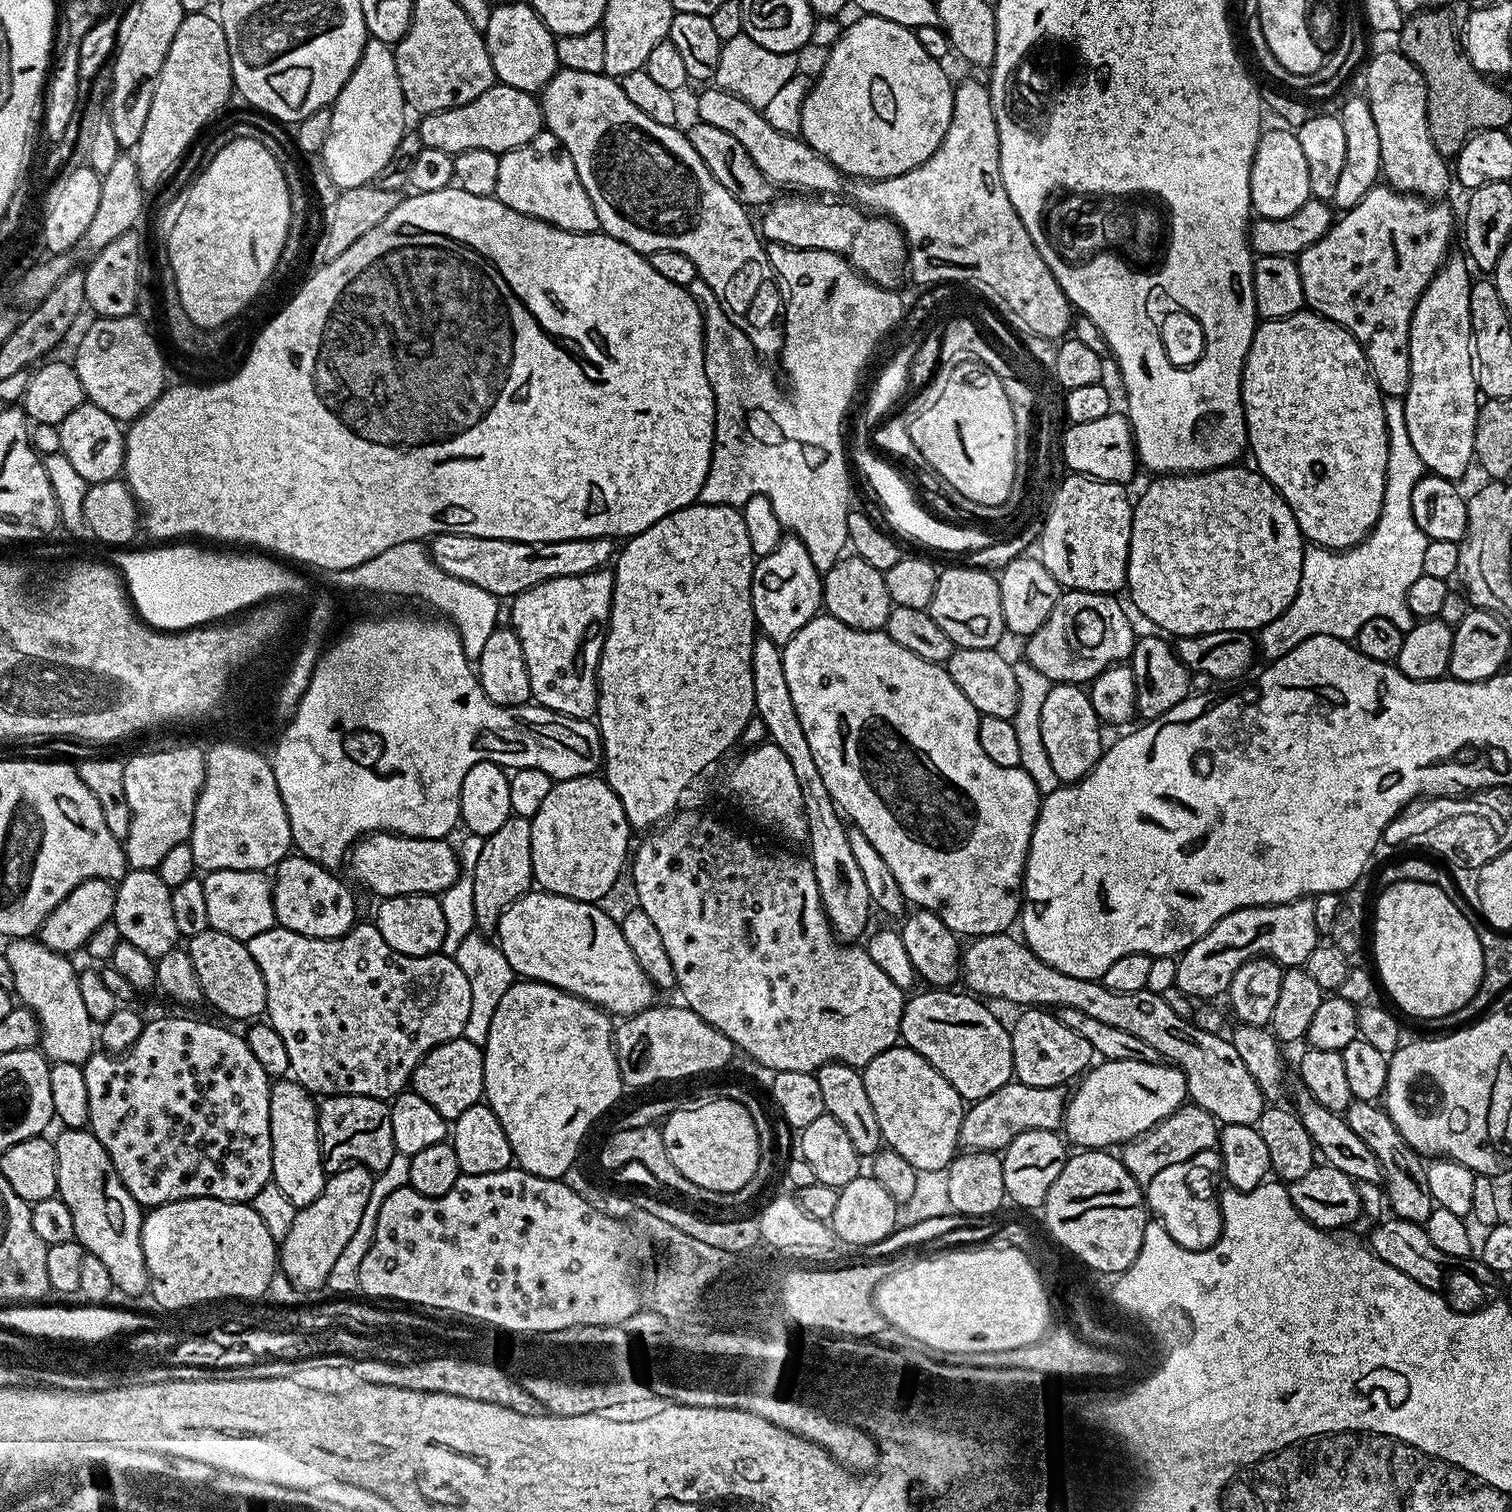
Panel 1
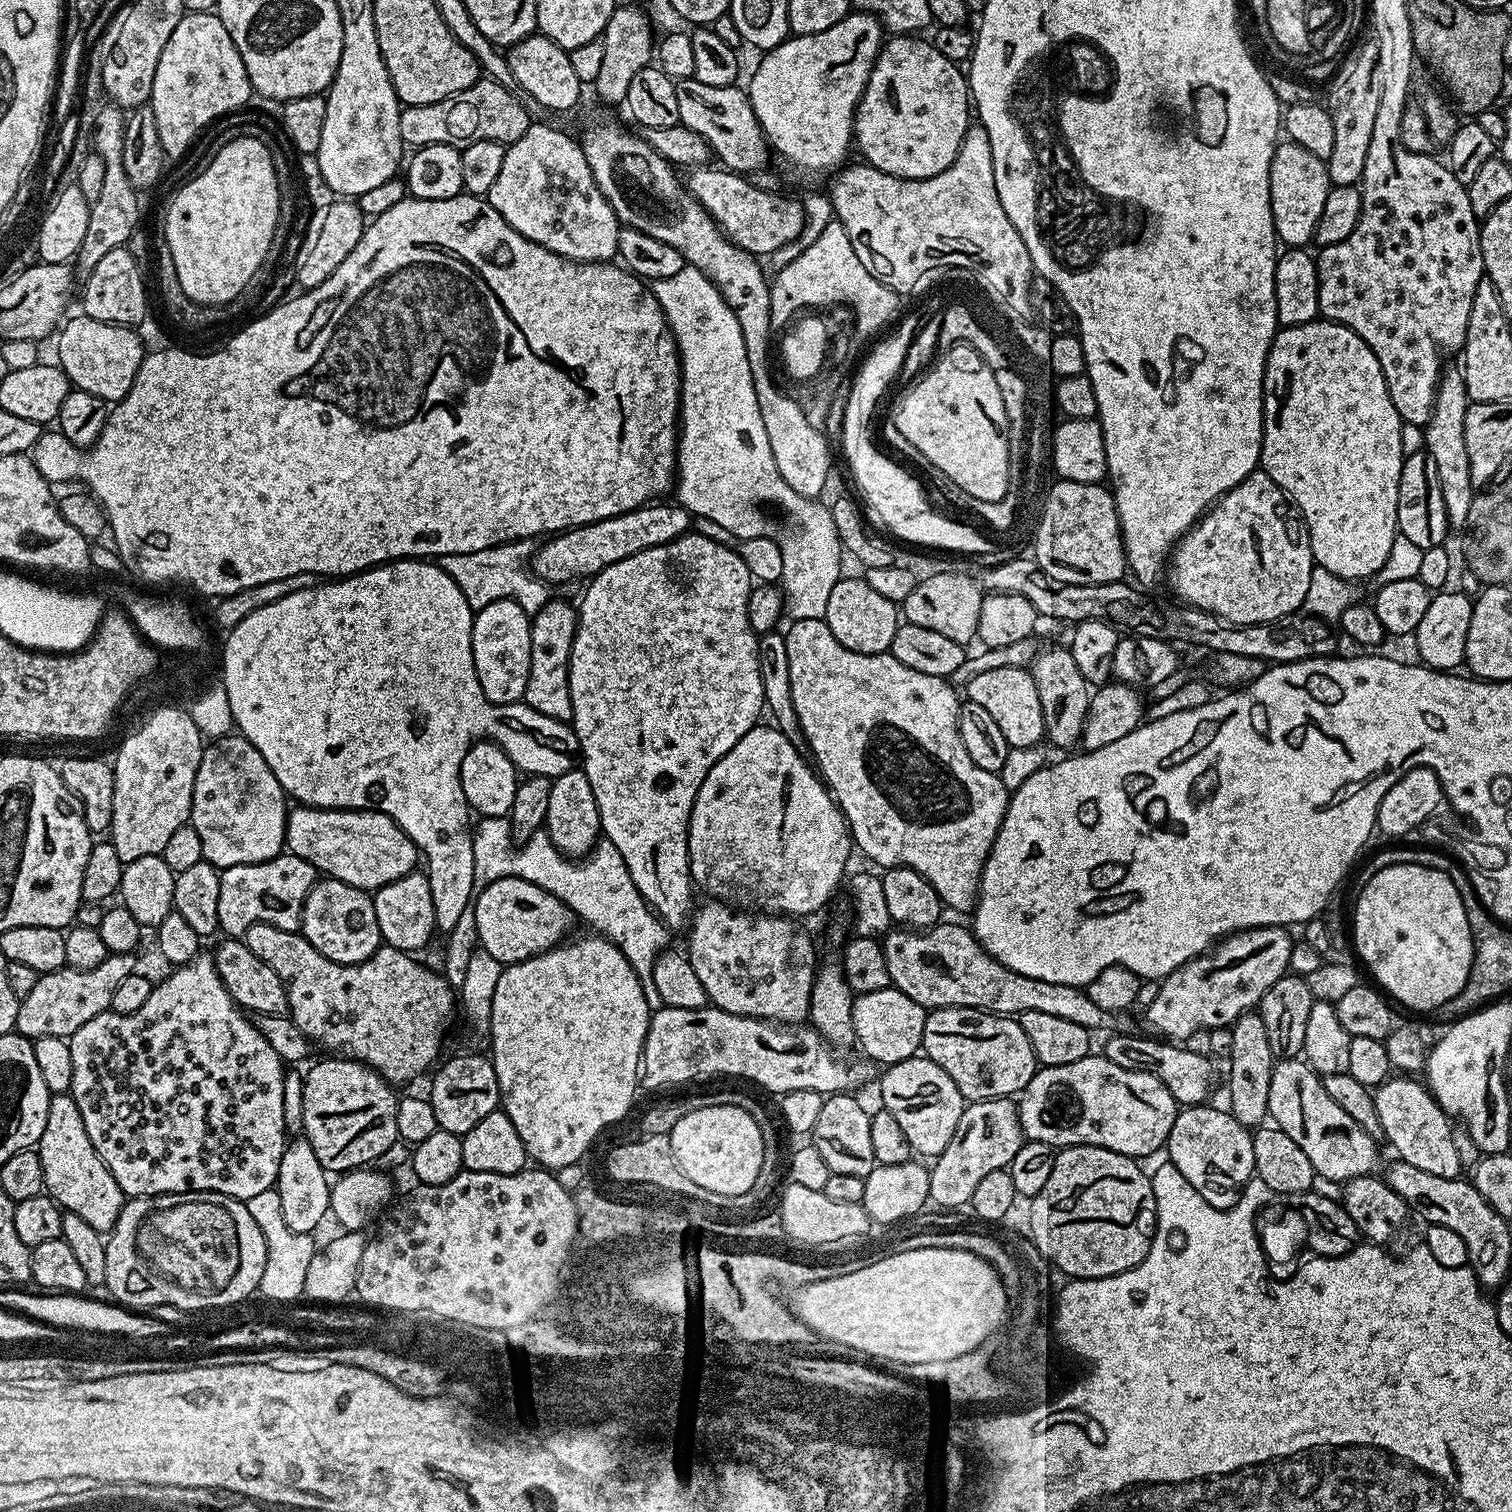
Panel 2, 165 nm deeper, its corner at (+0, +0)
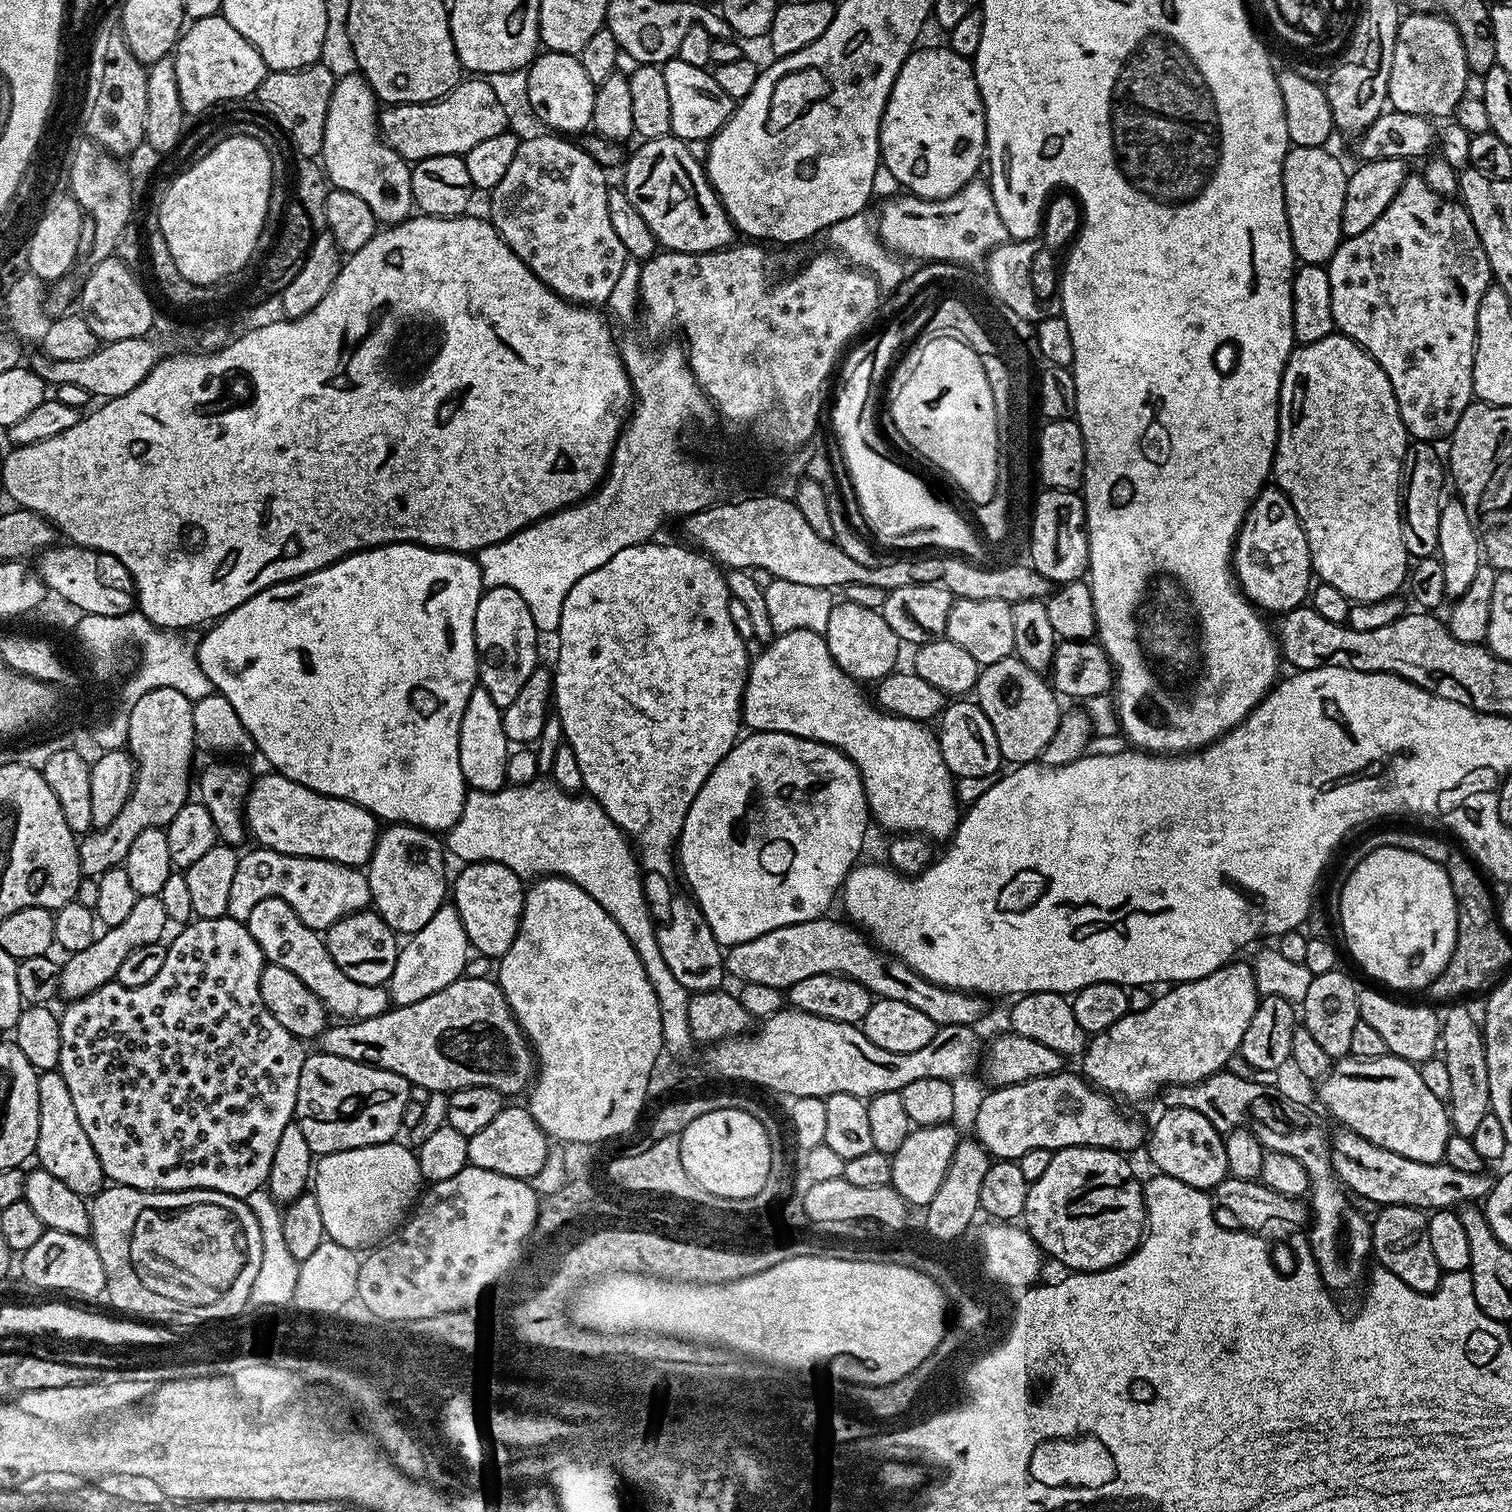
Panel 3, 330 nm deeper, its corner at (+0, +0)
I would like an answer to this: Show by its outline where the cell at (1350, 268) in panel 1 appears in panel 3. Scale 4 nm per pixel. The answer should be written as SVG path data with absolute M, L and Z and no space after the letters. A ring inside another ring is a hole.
M1412 174L1405 180L1403 186L1398 190L1398 194L1394 194L1394 202L1390 202L1390 206L1386 206L1386 210L1382 210L1382 218L1378 218L1378 222L1374 222L1374 226L1369 226L1367 230L1362 230L1362 234L1354 234L1353 236L1341 239L1338 250L1334 250L1334 254L1328 260L1326 265L1328 269L1328 277L1330 278L1330 306L1334 310L1334 322L1336 328L1343 335L1351 338L1355 344L1361 344L1368 353L1372 355L1378 362L1378 366L1382 366L1382 370L1386 370L1386 378L1390 378L1390 386L1394 390L1394 398L1398 402L1398 414L1402 414L1402 422L1406 426L1409 437L1412 440L1427 440L1429 442L1440 442L1445 438L1451 437L1454 426L1458 426L1458 418L1462 418L1462 410L1466 410L1466 406L1473 403L1472 394L1472 375L1474 374L1474 354L1476 353L1476 323L1478 322L1478 302L1482 302L1482 294L1486 294L1488 285L1493 283L1492 271L1490 270L1490 262L1486 258L1486 250L1482 246L1482 242L1478 238L1478 230L1474 230L1474 222L1470 222L1470 214L1464 209L1463 204L1455 199L1436 193L1424 181L1423 175Z

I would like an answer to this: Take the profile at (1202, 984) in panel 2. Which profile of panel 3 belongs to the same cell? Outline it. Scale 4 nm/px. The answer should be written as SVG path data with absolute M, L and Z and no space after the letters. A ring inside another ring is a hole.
M1229 962L1223 968L1206 974L1206 978L1185 980L1184 983L1169 987L1155 997L1146 1010L1126 1013L1114 1026L1095 1033L1089 1039L1083 1053L1085 1080L1101 1092L1113 1098L1124 1100L1148 1100L1152 1095L1169 1088L1172 1084L1193 1084L1221 1071L1231 1056L1235 1057L1240 1050L1242 1034L1254 1018L1258 1003L1256 979L1252 973L1251 963L1236 964Z

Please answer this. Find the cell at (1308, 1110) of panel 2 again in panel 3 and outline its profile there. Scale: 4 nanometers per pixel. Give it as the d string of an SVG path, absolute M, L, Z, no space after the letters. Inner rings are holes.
M1347 1130L1333 1131L1330 1136L1332 1145L1332 1168L1336 1176L1349 1193L1361 1196L1369 1200L1375 1206L1385 1204L1401 1204L1421 1210L1452 1210L1457 1206L1463 1206L1471 1202L1480 1202L1491 1192L1494 1183L1493 1177L1488 1177L1487 1171L1467 1172L1466 1170L1454 1170L1454 1166L1443 1162L1431 1164L1430 1162L1414 1162L1414 1158L1402 1158L1402 1154L1394 1154L1394 1150L1386 1150L1382 1146L1374 1146L1366 1138Z

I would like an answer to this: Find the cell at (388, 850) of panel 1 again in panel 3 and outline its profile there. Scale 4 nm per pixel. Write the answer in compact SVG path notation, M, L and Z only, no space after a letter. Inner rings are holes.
M269 771L269 776L257 775L252 781L252 789L243 802L244 823L250 836L261 848L269 848L283 856L305 856L345 864L351 868L367 865L372 857L378 835L378 818L370 810L360 804L343 800L337 796L327 796L321 792L310 790L290 778L281 776L279 772Z

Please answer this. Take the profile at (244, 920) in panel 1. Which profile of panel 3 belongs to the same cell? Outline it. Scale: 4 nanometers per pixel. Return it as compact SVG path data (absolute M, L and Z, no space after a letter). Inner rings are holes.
M253 847L253 852L243 853L238 862L238 870L234 870L234 882L230 886L230 902L228 903L228 915L235 920L247 922L250 918L250 910L258 906L266 898L282 898L302 918L302 922L308 928L327 930L334 922L338 922L343 916L349 916L355 912L365 911L372 903L370 886L367 875L360 868L351 868L338 862L319 860L318 858L306 858L305 856L283 856L269 848Z

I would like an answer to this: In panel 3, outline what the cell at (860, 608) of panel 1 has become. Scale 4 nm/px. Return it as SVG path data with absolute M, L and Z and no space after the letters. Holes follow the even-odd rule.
M849 600L833 603L830 622L826 622L822 635L836 665L857 682L881 680L897 667L896 659L900 656L902 642L894 630L890 630L883 611L866 610L866 606L854 606L854 602Z

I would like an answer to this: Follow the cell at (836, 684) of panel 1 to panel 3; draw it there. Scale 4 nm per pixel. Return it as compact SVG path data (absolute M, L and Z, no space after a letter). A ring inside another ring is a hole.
M790 630L789 632L779 633L763 650L765 652L755 653L754 659L751 661L748 669L748 681L744 687L744 703L742 705L742 720L745 725L749 724L752 732L785 732L786 734L794 734L801 736L807 740L814 742L822 742L834 746L838 751L845 752L852 759L854 766L858 766L860 777L864 783L864 799L866 801L867 811L870 813L871 819L876 820L884 828L889 828L889 833L899 834L902 832L919 832L933 841L947 841L952 833L956 831L956 825L959 824L962 815L961 805L956 798L956 780L952 771L946 766L946 762L942 758L942 750L940 749L940 741L937 733L932 732L927 723L911 720L910 718L902 718L884 711L883 708L877 706L871 699L864 697L864 692L859 683L848 676L834 662L834 658L828 649L828 643L824 641L823 635L819 632L811 632L810 630Z

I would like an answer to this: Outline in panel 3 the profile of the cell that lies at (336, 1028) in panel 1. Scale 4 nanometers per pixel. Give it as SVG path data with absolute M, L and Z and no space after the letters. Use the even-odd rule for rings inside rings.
M266 898L250 910L247 926L254 942L262 950L265 961L282 966L282 970L290 970L299 980L306 982L310 990L321 1000L333 1017L349 1020L365 1020L387 1012L390 997L387 987L366 986L362 982L354 982L354 978L346 978L340 967L330 958L325 937L315 928L308 928L294 910L282 898Z

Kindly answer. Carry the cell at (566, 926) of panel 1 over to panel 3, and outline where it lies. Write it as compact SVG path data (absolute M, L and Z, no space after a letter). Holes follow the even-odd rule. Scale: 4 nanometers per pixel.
M494 861L465 863L450 888L450 896L462 918L469 945L479 955L499 958L510 950L520 928L520 915L524 909L525 885L514 871Z

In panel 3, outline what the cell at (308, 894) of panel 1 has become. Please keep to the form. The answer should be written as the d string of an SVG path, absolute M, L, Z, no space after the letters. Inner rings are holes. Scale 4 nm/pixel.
M375 910L355 912L334 922L326 930L326 943L330 958L334 958L342 974L346 974L346 978L354 978L354 982L362 982L366 986L384 986L394 974L398 936Z

